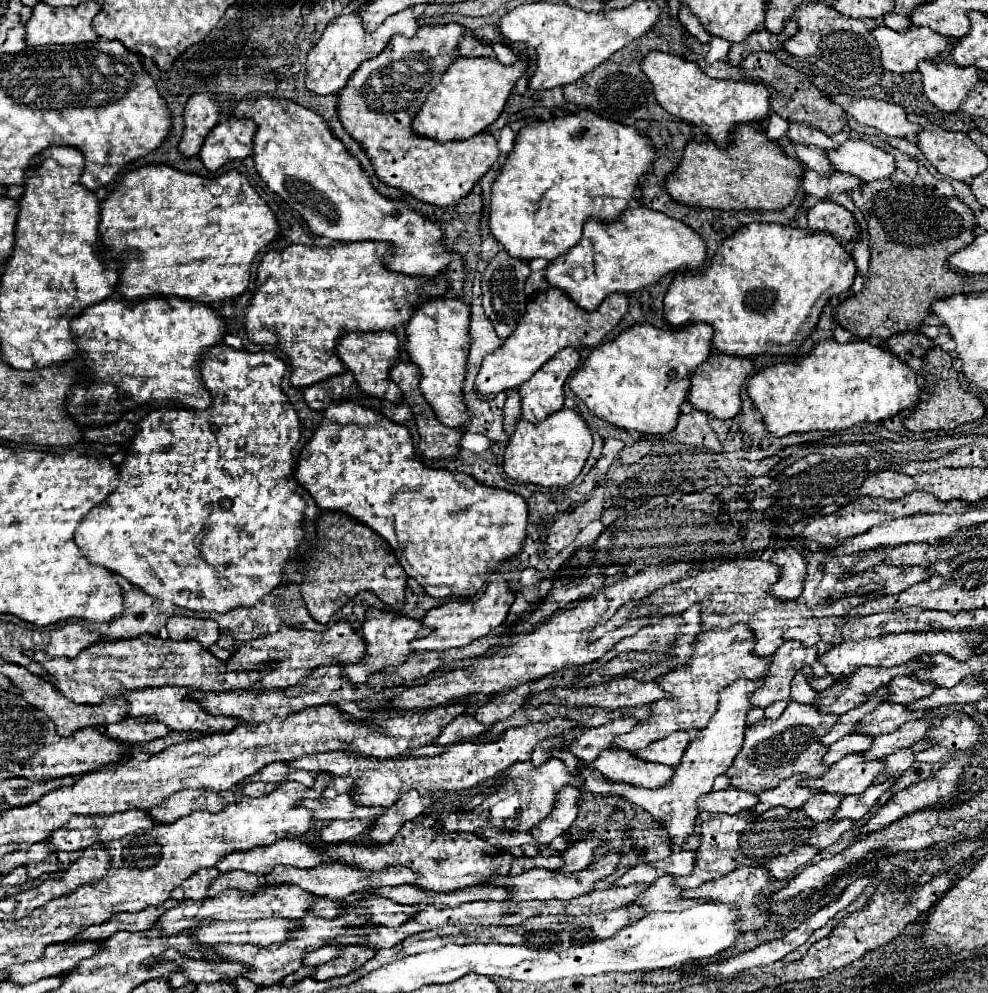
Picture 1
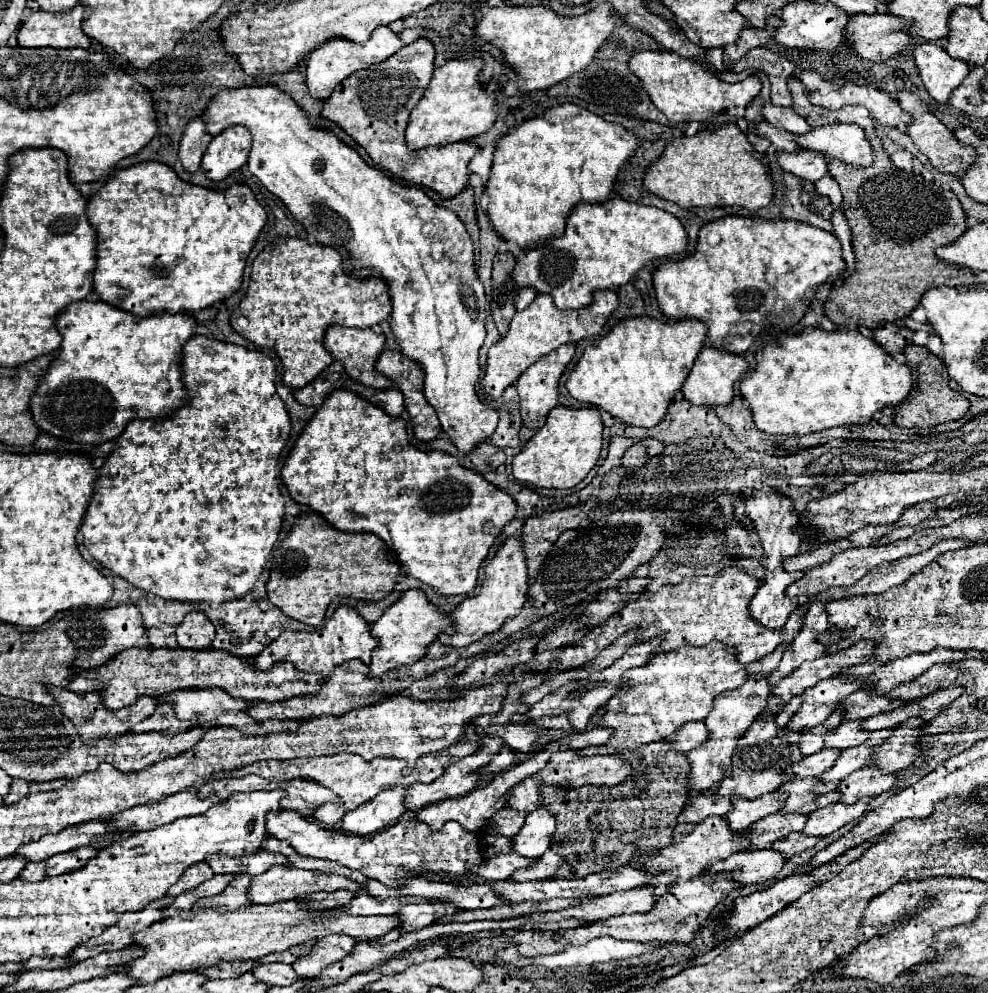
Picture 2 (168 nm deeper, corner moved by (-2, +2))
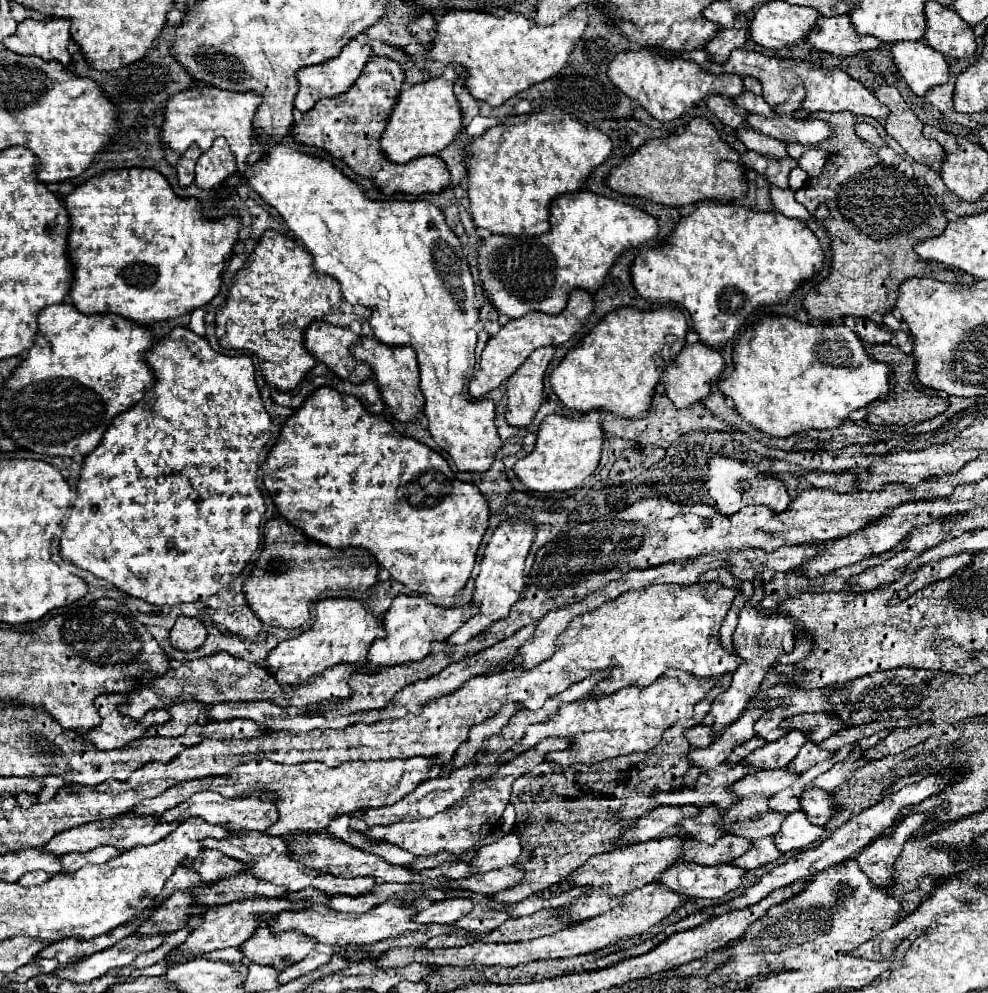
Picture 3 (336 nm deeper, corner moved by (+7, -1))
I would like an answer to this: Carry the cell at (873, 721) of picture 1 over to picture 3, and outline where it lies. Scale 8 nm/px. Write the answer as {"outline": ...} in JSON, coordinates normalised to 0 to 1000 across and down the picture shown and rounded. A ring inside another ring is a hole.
{"outline":[[[816,746],[816,748],[812,750],[808,762],[806,762],[804,766],[800,766],[800,770],[798,770],[796,774],[810,780],[810,778],[814,778],[816,774],[824,772],[824,770],[830,768],[830,766],[836,766],[836,762],[842,762],[842,760],[844,760],[844,758],[840,758],[840,756],[836,756],[836,754],[830,754],[826,748]]]}

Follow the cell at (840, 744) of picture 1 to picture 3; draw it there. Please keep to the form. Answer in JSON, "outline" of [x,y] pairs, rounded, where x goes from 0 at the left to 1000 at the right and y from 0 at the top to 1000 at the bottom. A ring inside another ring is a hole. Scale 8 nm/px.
{"outline":[[[783,774],[783,776],[767,776],[763,780],[751,782],[741,791],[741,799],[745,799],[747,805],[757,801],[783,801],[796,793],[800,793],[808,780],[796,778],[796,774]]]}

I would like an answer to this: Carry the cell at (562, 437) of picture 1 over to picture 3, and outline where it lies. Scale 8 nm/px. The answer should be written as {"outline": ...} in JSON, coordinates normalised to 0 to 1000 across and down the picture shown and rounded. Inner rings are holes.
{"outline":[[[605,412],[595,414],[583,422],[557,418],[547,426],[543,452],[534,460],[522,464],[520,476],[536,494],[577,494],[585,490],[605,470],[609,446],[611,436]]]}

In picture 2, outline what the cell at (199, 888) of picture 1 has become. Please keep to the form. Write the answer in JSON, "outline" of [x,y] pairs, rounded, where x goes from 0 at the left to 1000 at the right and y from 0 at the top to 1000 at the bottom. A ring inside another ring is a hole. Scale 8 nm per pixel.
{"outline":[[[201,868],[197,872],[189,874],[187,880],[185,880],[185,884],[181,884],[181,888],[173,896],[169,896],[169,900],[171,902],[179,902],[179,900],[183,900],[187,896],[195,896],[197,892],[201,892],[207,886],[214,886],[216,882],[218,880],[216,880],[214,872],[210,872],[210,868]]]}

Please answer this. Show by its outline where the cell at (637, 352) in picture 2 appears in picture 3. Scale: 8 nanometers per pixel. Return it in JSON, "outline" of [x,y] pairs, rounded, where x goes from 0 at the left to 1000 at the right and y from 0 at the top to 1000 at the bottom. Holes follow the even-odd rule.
{"outline":[[[680,307],[658,313],[626,309],[591,337],[585,349],[575,351],[567,368],[557,376],[559,394],[575,412],[587,416],[615,412],[626,420],[650,420],[674,368],[670,351],[676,349],[682,362],[694,347],[694,331],[692,315]]]}

